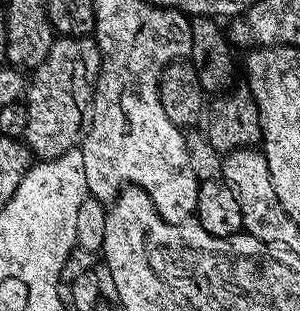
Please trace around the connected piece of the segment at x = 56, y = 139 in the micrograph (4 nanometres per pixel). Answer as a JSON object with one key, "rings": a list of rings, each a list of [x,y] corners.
{"rings":[[[63,36],[55,39],[48,58],[33,69],[24,92],[27,128],[24,143],[39,161],[55,160],[60,154],[81,145],[92,111],[94,85],[102,55],[97,40],[87,36]]]}

